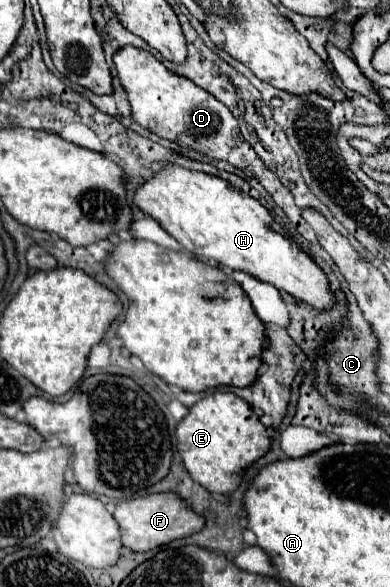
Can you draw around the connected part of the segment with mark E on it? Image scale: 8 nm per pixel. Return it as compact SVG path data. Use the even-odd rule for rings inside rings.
M214 392L188 408L188 414L176 426L178 454L194 482L212 494L230 494L248 464L258 460L270 448L264 424L252 406L230 392Z

